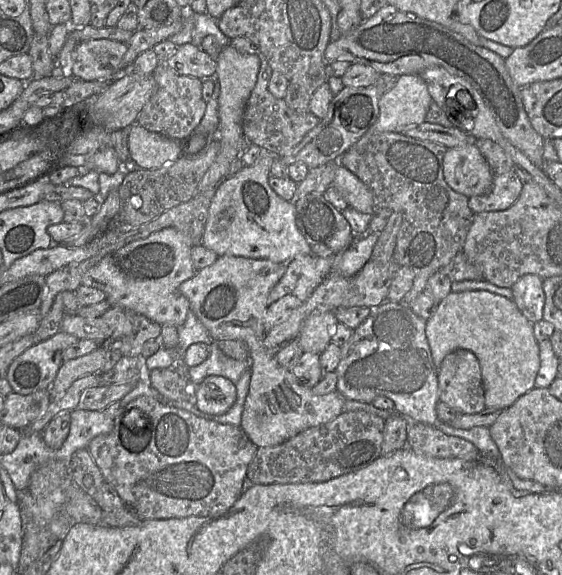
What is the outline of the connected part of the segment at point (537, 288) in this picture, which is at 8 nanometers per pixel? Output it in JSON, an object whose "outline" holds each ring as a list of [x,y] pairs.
{"outline":[[[526,274],[513,284],[511,290],[513,301],[530,322],[543,320],[545,294],[541,277]]]}

